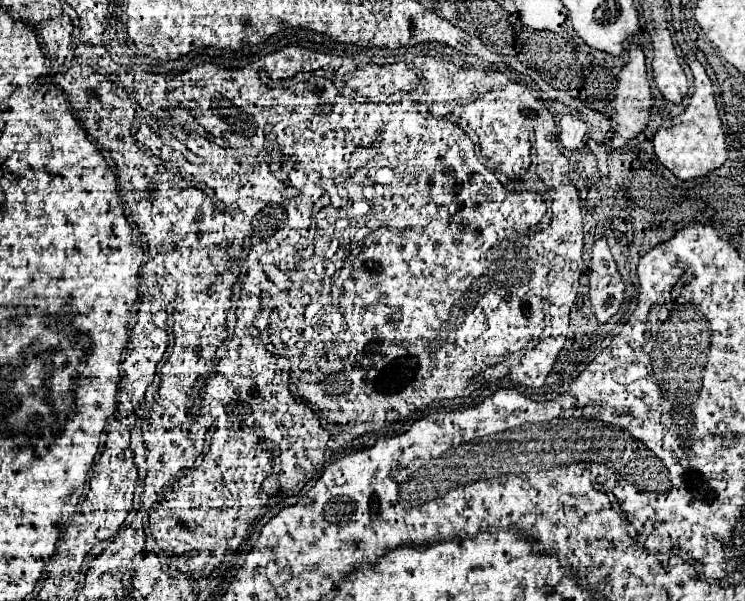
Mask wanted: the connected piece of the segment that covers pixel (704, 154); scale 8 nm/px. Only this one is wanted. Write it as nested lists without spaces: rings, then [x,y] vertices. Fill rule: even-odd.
[[[693,60],[689,66],[695,78],[695,94],[691,96],[685,112],[673,118],[671,126],[661,126],[653,138],[653,146],[659,162],[665,168],[669,168],[679,180],[693,180],[707,176],[709,172],[721,168],[727,160],[727,142],[721,128],[717,106],[713,106],[711,80],[699,60]]]

